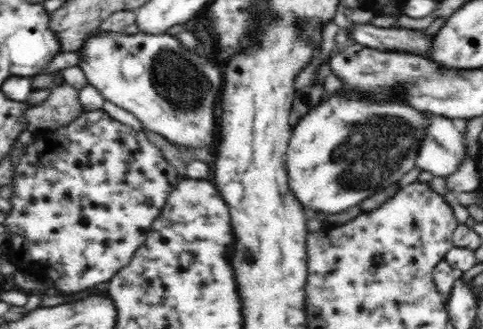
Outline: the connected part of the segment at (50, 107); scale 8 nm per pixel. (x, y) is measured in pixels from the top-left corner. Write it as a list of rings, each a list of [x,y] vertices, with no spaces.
[[[62,83],[52,88],[45,101],[24,111],[24,117],[27,130],[38,133],[64,127],[83,112],[78,90],[70,84]]]

